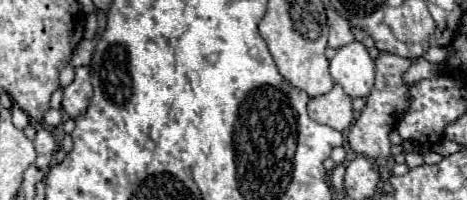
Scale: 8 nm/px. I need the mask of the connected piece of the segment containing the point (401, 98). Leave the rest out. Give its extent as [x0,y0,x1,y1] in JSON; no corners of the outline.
[348,51,414,159]

